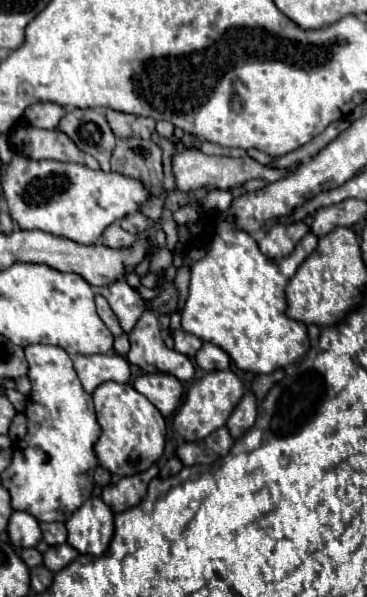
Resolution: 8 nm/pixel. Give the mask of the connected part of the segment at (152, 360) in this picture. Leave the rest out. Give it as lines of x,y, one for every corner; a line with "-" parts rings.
145,310
133,332
129,334
131,350
127,360
141,366
145,372
165,372
181,382
191,380
195,374
193,362
171,348
165,346
159,320
151,310

